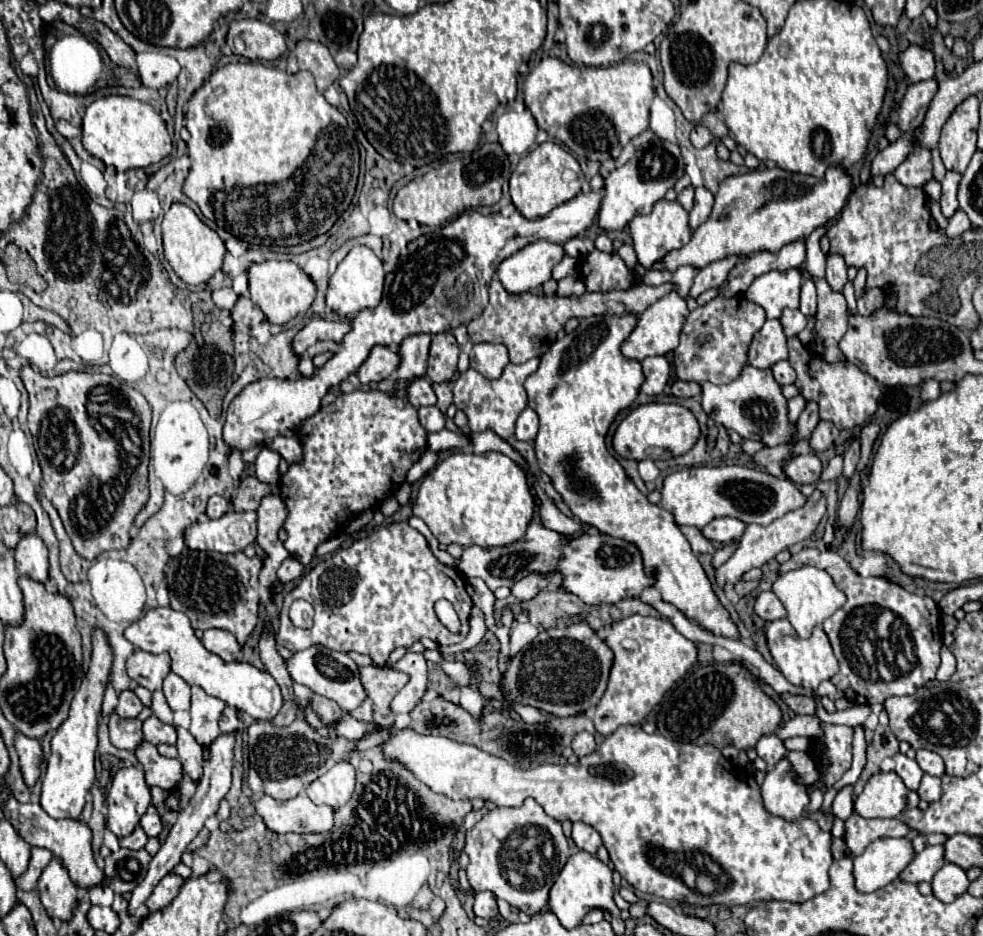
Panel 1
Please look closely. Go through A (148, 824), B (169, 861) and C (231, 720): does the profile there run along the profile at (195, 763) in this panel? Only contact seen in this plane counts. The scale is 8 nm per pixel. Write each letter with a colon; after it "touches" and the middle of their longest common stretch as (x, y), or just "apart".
A: apart
B: touches (203, 772)
C: apart

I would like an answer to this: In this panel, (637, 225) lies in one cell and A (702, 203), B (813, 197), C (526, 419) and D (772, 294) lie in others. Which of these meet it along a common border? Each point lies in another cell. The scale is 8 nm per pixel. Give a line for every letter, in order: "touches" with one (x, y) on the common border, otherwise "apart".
A: touches (688, 221)
B: touches (673, 250)
C: apart
D: apart

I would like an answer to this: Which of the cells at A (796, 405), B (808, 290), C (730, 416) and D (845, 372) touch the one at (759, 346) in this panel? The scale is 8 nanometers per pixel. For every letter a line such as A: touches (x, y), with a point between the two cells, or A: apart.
A: apart
B: apart
C: touches (759, 368)
D: touches (788, 348)

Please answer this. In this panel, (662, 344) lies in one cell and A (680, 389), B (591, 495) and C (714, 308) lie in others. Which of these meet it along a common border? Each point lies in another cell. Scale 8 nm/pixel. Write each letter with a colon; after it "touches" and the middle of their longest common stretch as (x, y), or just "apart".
A: apart
B: touches (625, 339)
C: touches (680, 332)

